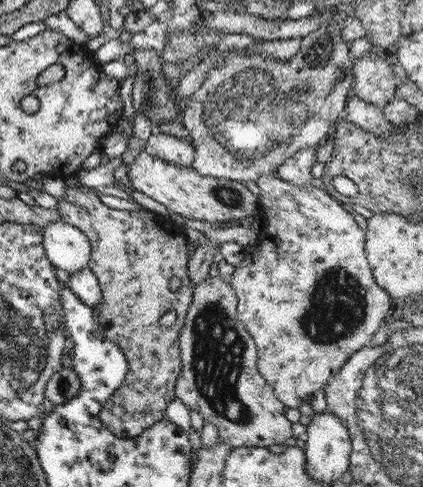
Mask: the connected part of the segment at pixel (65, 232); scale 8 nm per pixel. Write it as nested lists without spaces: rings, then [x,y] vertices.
[[[51,221],[41,230],[41,245],[52,267],[74,273],[89,262],[89,242],[83,233],[71,225]]]

